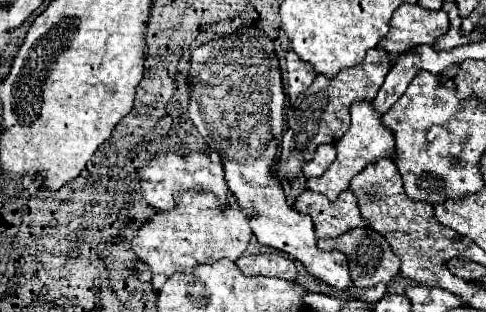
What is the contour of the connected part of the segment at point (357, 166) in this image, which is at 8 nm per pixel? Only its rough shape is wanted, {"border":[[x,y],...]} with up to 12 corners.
{"border":[[370,102],[352,110],[338,156],[306,190],[336,200],[366,164],[394,156]]}

